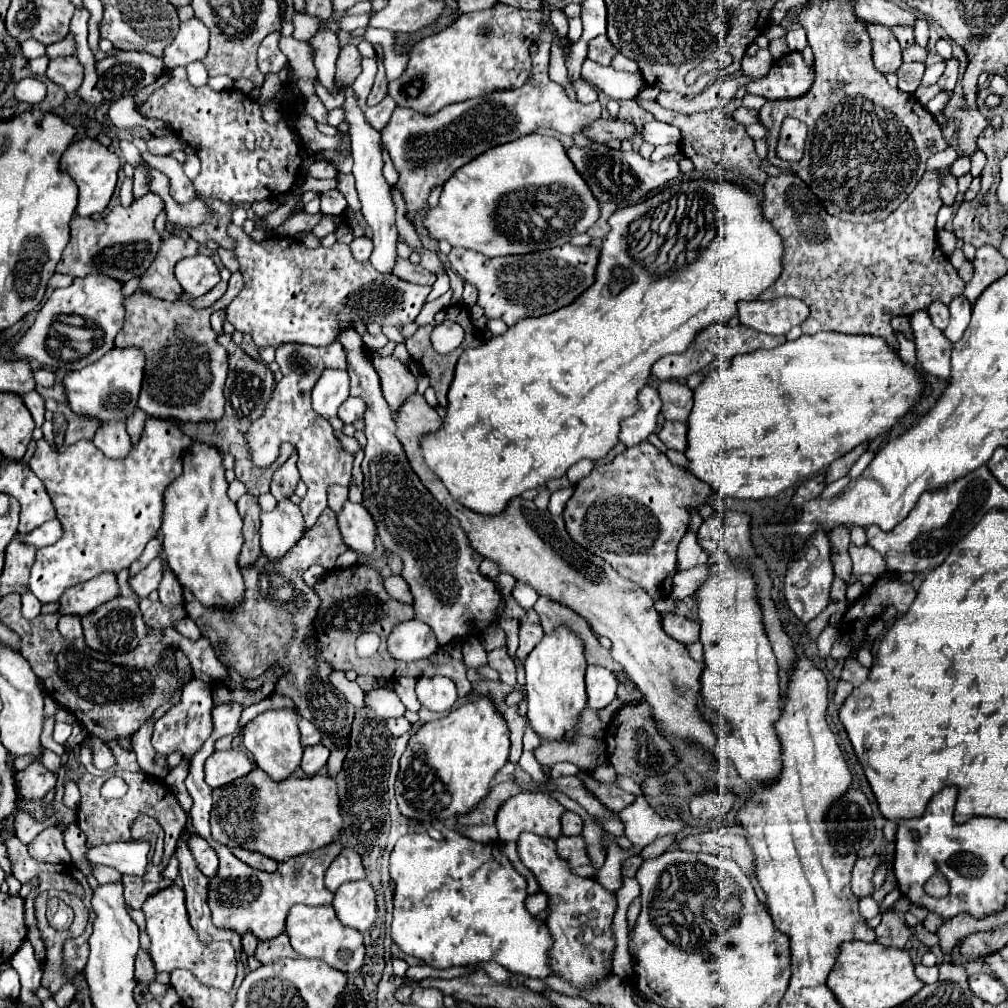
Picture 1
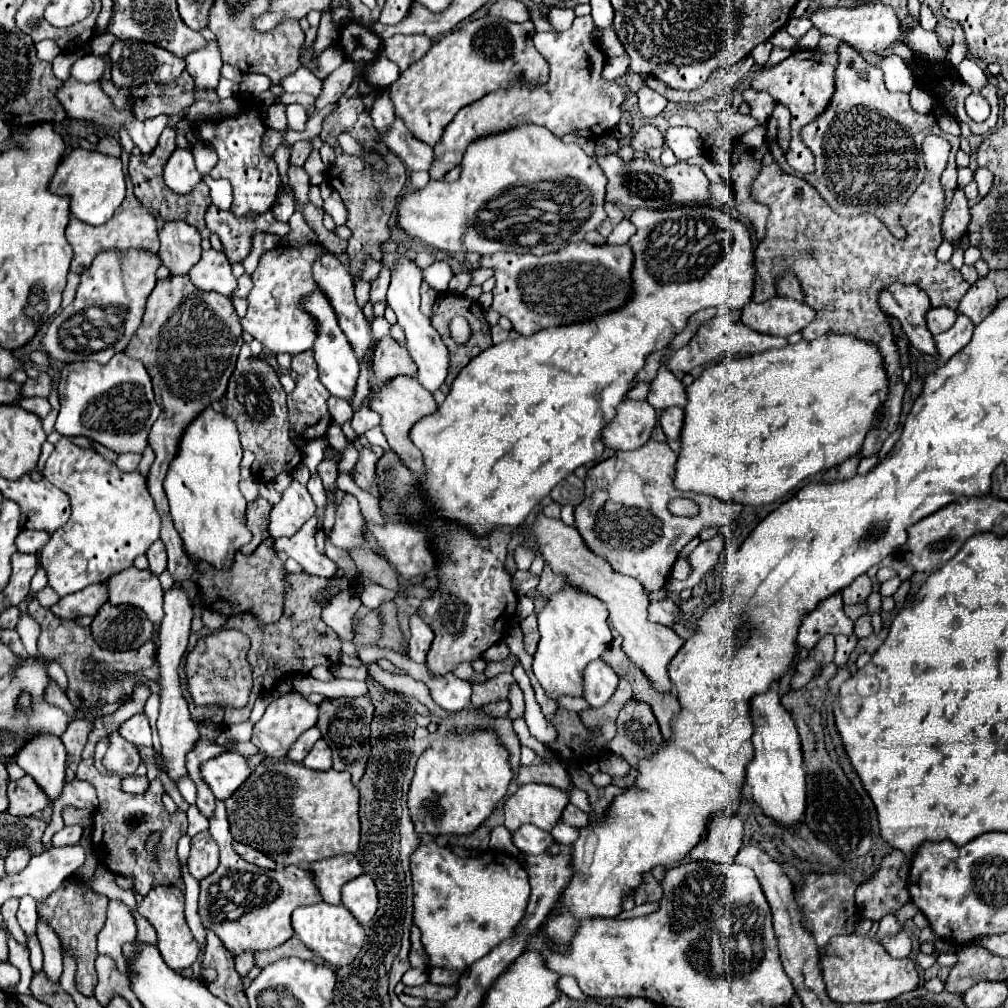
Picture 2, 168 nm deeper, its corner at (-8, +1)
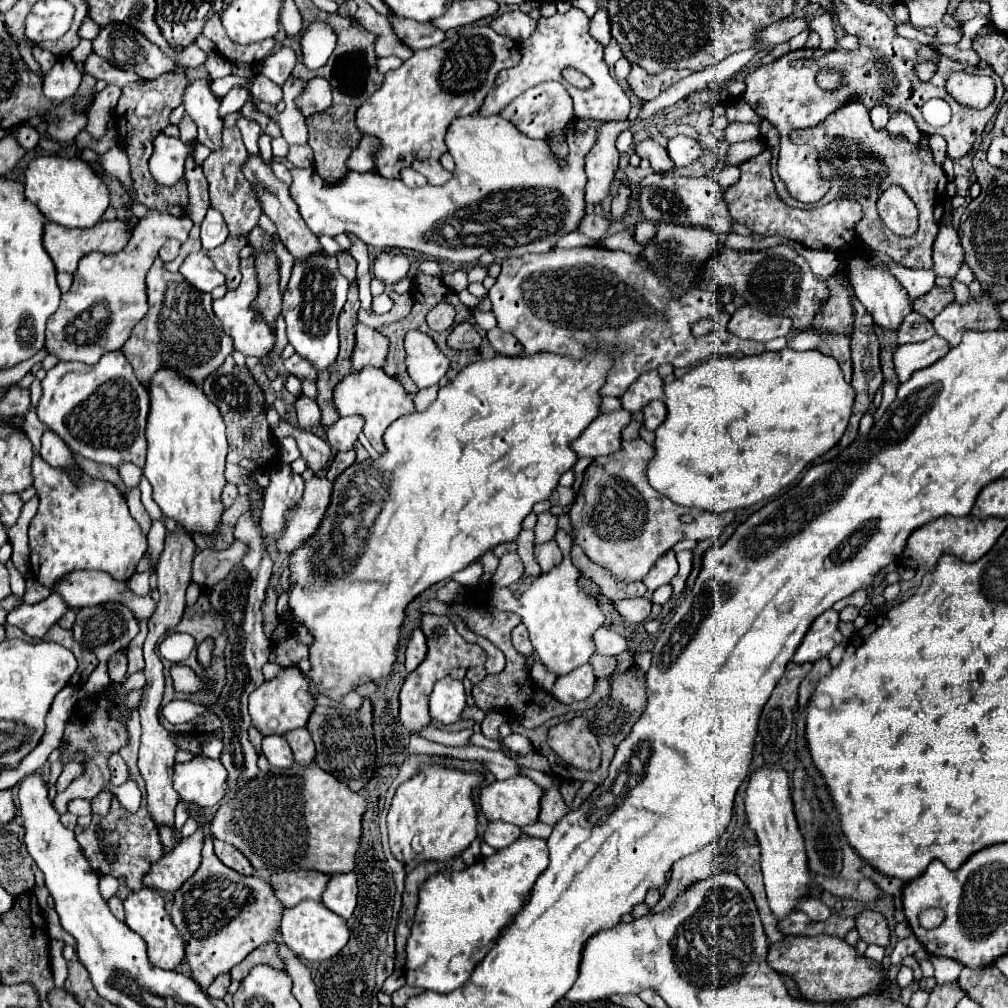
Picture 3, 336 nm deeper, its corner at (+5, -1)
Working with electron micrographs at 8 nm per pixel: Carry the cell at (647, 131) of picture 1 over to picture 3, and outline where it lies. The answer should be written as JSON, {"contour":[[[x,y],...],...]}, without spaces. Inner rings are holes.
{"contour":[[[681,134],[667,140],[667,152],[675,166],[691,166],[703,154],[701,146],[693,138],[687,138]]]}

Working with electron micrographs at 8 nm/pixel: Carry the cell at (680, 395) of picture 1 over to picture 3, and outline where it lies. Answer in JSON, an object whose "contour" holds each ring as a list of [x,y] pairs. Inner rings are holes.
{"contour":[[[645,372],[641,374],[641,378],[637,378],[637,382],[633,382],[633,386],[629,386],[629,390],[621,396],[623,408],[629,412],[639,412],[643,410],[649,402],[653,400],[663,400],[663,380],[657,372]]]}

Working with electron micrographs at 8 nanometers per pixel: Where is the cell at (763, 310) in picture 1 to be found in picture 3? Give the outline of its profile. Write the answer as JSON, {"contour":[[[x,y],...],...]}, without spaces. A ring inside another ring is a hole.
{"contour":[[[749,304],[739,306],[729,320],[731,334],[745,340],[757,340],[757,342],[769,342],[777,336],[787,336],[791,328],[793,328],[791,318],[769,316],[761,310],[751,308]]]}

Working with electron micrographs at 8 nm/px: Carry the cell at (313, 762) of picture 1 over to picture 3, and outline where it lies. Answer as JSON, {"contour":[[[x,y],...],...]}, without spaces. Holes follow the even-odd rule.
{"contour":[[[305,728],[291,730],[289,734],[285,734],[285,738],[291,744],[291,750],[295,754],[295,762],[299,766],[309,766],[315,762],[315,746],[313,746],[313,740]]]}

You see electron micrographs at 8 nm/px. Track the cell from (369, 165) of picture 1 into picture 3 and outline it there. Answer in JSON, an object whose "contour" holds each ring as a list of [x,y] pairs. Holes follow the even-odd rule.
{"contour":[[[409,330],[405,334],[405,352],[407,352],[405,358],[407,372],[411,380],[417,384],[417,388],[437,384],[449,368],[447,356],[441,354],[433,338],[419,330]]]}

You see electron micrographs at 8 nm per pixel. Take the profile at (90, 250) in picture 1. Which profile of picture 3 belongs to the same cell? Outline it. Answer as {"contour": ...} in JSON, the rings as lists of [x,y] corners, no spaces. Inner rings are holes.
{"contour":[[[103,220],[97,226],[85,228],[85,230],[69,230],[69,228],[61,226],[61,224],[47,222],[45,224],[45,234],[43,234],[43,244],[45,244],[45,250],[49,252],[49,256],[53,258],[57,272],[73,274],[77,270],[77,262],[79,262],[81,256],[85,256],[85,254],[89,254],[93,250],[103,252],[103,254],[117,252],[117,250],[127,246],[129,238],[131,238],[131,228],[123,220],[109,220],[109,222]]]}

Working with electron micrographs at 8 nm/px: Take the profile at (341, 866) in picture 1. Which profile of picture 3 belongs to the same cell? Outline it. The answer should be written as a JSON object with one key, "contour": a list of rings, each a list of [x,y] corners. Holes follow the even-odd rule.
{"contour":[[[295,870],[271,874],[269,882],[273,890],[277,890],[277,898],[281,898],[281,904],[289,908],[297,906],[297,902],[307,898],[321,902],[329,878],[331,874],[323,874],[317,870]]]}

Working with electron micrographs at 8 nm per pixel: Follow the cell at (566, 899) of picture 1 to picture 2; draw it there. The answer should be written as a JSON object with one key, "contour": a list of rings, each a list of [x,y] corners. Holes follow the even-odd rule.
{"contour":[[[526,824],[512,832],[512,842],[524,854],[542,854],[554,842],[554,838],[550,836],[550,832],[544,832],[540,828],[534,828],[532,824]]]}

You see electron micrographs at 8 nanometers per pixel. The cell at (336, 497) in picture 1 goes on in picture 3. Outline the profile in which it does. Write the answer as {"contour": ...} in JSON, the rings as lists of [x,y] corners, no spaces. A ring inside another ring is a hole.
{"contour":[[[280,421],[279,426],[274,431],[274,436],[277,440],[284,437],[292,436],[299,444],[301,450],[301,458],[305,458],[307,468],[313,472],[319,472],[325,468],[325,464],[331,458],[331,448],[325,440],[321,440],[319,436],[315,436],[313,432],[299,427],[294,427],[285,421]]]}

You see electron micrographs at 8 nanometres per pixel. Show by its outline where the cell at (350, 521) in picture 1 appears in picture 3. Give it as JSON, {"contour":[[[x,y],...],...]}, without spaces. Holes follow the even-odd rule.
{"contour":[[[313,476],[305,484],[305,494],[299,508],[289,516],[289,526],[277,540],[277,550],[293,552],[301,548],[321,526],[331,502],[333,484],[327,478]]]}

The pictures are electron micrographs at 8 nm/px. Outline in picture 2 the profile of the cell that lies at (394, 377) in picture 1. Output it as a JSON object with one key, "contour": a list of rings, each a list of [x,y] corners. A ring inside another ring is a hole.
{"contour":[[[382,336],[372,356],[372,374],[378,384],[384,384],[394,376],[414,376],[416,364],[402,344],[392,336]]]}

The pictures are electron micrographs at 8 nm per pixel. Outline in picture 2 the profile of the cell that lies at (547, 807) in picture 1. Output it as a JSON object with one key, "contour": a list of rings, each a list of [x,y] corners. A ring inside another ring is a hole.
{"contour":[[[524,784],[504,802],[504,826],[512,832],[522,824],[552,830],[568,804],[568,794],[554,786]]]}

